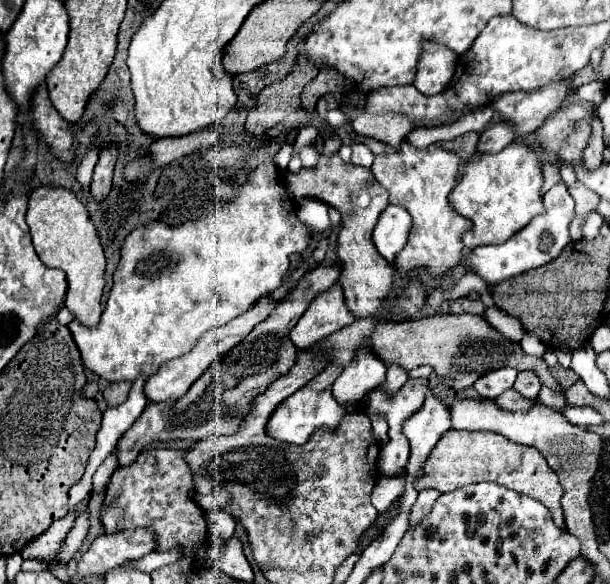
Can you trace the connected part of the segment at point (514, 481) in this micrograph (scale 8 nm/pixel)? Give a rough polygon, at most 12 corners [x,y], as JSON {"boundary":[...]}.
{"boundary":[[449,430],[415,488],[497,482],[565,528],[559,476],[535,448]]}

